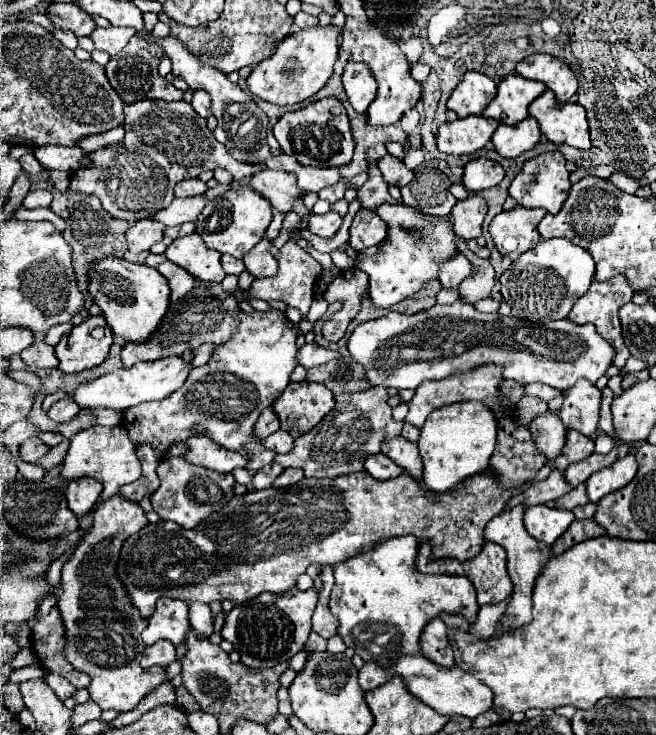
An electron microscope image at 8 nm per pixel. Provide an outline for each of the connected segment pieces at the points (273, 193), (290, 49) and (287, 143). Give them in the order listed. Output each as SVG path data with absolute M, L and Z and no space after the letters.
M262 169L258 175L250 179L250 187L258 191L262 197L266 197L272 203L272 207L280 213L292 211L294 203L302 195L302 191L296 185L294 173L286 171Z
M314 27L298 35L290 35L278 45L278 51L262 61L246 79L250 93L274 105L298 105L318 93L332 77L332 67L338 59L340 31L334 27Z
M334 97L320 99L316 103L310 103L308 107L302 107L298 111L290 111L278 119L278 123L272 129L276 141L280 143L280 149L286 155L296 157L298 163L304 167L342 167L350 163L354 153L354 137L348 123L346 109L342 103Z

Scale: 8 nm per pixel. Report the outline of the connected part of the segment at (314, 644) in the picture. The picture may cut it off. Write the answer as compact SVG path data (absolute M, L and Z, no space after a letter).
M312 631L305 644L304 650L307 653L324 652L327 649L327 640L320 637L316 632Z

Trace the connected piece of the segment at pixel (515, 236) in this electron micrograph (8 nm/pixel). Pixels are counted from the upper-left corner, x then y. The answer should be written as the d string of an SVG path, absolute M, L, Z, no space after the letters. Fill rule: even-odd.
M522 205L498 213L490 223L490 235L496 243L496 249L502 255L516 259L530 247L536 247L540 241L536 225L546 213L546 209L526 209Z

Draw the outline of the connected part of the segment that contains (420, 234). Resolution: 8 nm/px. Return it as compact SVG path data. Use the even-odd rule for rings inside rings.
M382 205L376 209L376 213L388 223L388 241L380 247L378 255L372 257L356 257L356 267L368 273L370 287L368 295L374 301L376 307L390 307L408 295L414 295L426 279L438 277L438 261L450 259L450 255L458 253L454 245L454 233L450 233L450 221L448 223L434 223L426 221L424 215L418 209L406 207L406 205ZM400 225L408 225L410 229L402 229Z

